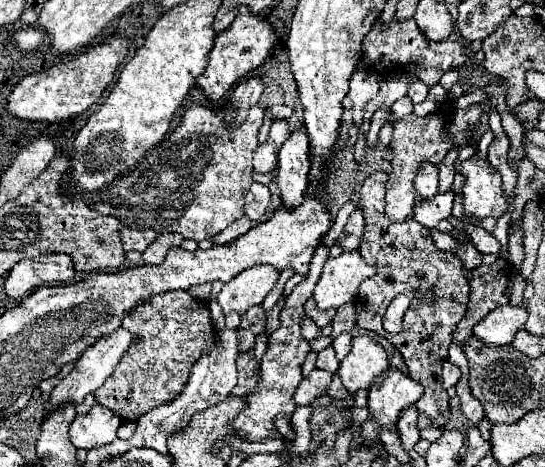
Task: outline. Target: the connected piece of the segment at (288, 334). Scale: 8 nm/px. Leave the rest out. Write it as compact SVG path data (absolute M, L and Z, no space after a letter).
M319 244L313 260L311 260L311 268L309 268L309 274L305 276L305 280L295 286L293 294L285 300L285 306L281 310L281 326L279 330L275 330L271 336L269 336L269 342L267 342L267 352L263 354L261 358L261 378L255 386L255 390L245 396L245 406L243 410L237 414L237 418L233 418L229 422L233 434L237 434L239 438L247 440L247 442L263 442L263 440L281 440L281 442L287 442L285 436L275 428L275 418L279 414L283 416L293 416L297 404L293 402L293 394L297 390L297 386L301 384L303 376L301 376L301 366L309 354L309 344L307 340L301 336L301 326L299 326L299 320L303 316L303 306L305 302L311 298L313 294L313 288L321 276L321 268L327 260L327 252L323 250L323 244Z

